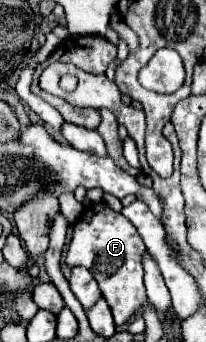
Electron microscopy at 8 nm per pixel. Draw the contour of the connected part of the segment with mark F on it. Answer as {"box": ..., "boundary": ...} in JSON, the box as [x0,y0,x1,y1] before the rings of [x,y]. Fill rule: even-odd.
{"box":[65,203,145,325],"boundary":[[[97,203],[87,207],[87,211],[75,221],[73,237],[67,247],[65,263],[69,267],[83,265],[97,279],[105,301],[113,311],[115,325],[125,325],[145,303],[145,285],[143,285],[143,269],[141,269],[141,253],[145,253],[145,243],[141,235],[121,213],[113,211],[105,203]]]}

